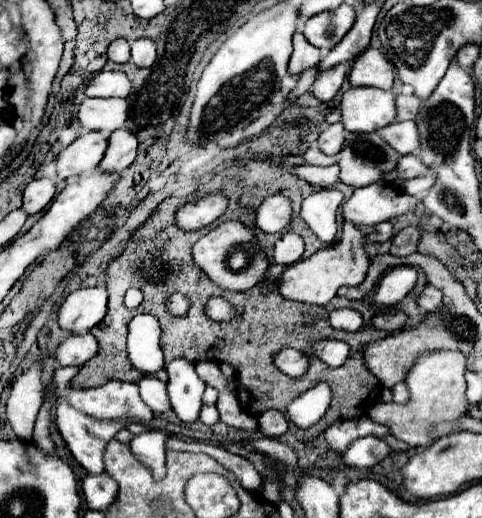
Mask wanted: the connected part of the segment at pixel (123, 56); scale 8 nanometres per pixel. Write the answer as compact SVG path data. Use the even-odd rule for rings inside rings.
M117 39L109 45L109 61L113 63L125 63L131 59L131 45L125 39Z

